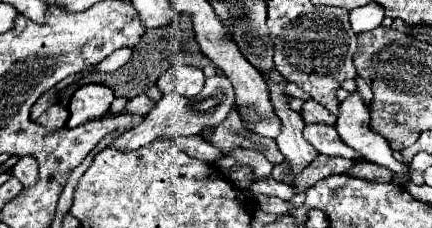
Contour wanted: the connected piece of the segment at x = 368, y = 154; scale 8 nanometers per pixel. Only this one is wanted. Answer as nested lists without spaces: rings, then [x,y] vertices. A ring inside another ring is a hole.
[[[358,91],[348,93],[348,97],[340,103],[336,131],[340,133],[342,141],[356,149],[366,161],[384,165],[398,175],[408,173],[408,167],[392,157],[388,141],[370,129],[370,111]]]

